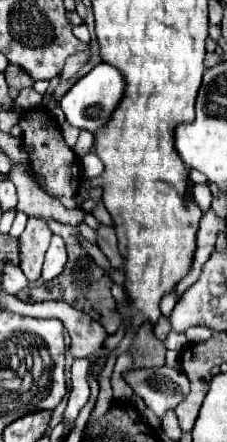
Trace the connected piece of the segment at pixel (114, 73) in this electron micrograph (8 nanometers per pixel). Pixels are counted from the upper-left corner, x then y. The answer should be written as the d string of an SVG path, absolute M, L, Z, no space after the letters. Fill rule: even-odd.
M99 63L97 67L93 67L85 77L81 77L67 93L65 97L59 101L61 109L65 111L67 121L77 127L77 129L85 129L91 133L97 133L105 123L109 123L113 111L117 109L119 101L125 95L125 77L119 75L119 69L115 69L109 63Z

